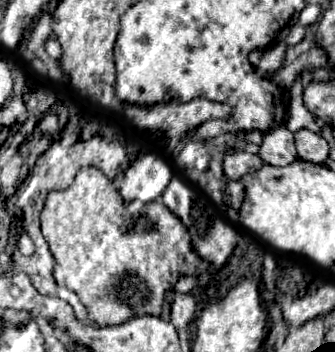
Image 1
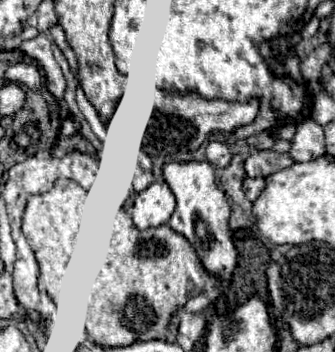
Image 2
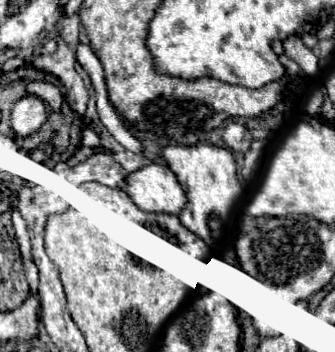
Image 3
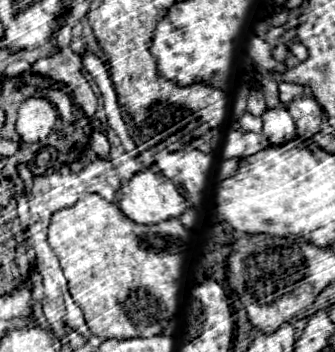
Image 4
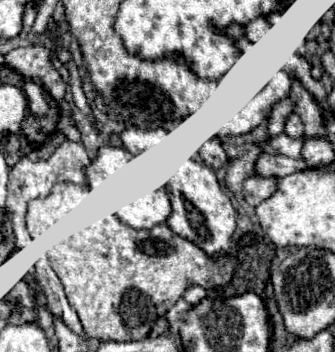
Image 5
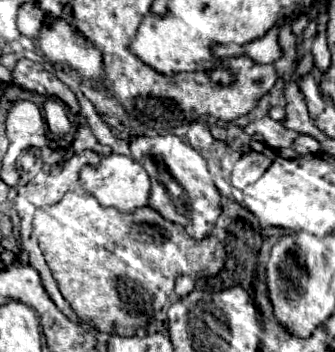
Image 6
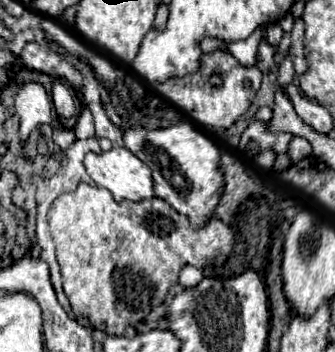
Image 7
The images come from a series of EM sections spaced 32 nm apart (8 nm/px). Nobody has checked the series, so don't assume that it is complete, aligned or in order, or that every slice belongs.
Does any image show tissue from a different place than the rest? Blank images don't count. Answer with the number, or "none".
none

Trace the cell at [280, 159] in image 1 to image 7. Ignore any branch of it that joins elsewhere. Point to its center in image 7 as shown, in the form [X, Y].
[298, 149]

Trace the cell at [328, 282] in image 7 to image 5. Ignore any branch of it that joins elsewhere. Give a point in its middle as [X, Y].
[309, 306]

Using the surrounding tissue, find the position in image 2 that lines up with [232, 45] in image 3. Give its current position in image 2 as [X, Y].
[211, 50]

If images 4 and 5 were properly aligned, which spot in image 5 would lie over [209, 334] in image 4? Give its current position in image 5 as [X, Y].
[245, 344]

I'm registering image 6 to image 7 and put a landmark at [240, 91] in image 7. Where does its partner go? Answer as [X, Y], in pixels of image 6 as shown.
[248, 88]

